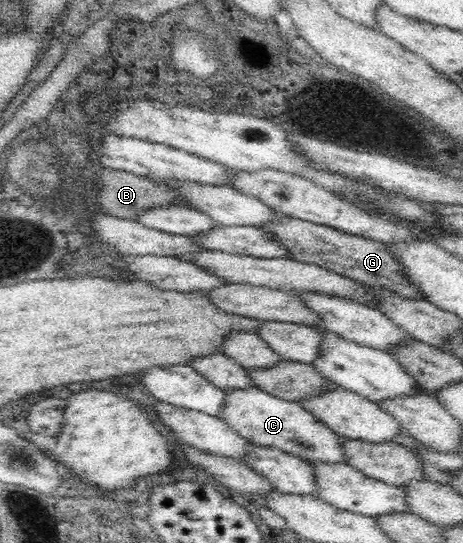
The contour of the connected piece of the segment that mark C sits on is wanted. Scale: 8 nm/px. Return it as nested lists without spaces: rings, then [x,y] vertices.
[[[257,387],[231,389],[227,390],[225,407],[219,417],[255,446],[273,447],[309,463],[319,460],[325,464],[348,464],[343,448],[345,439],[331,432],[327,425],[305,410],[299,402],[274,397]]]

